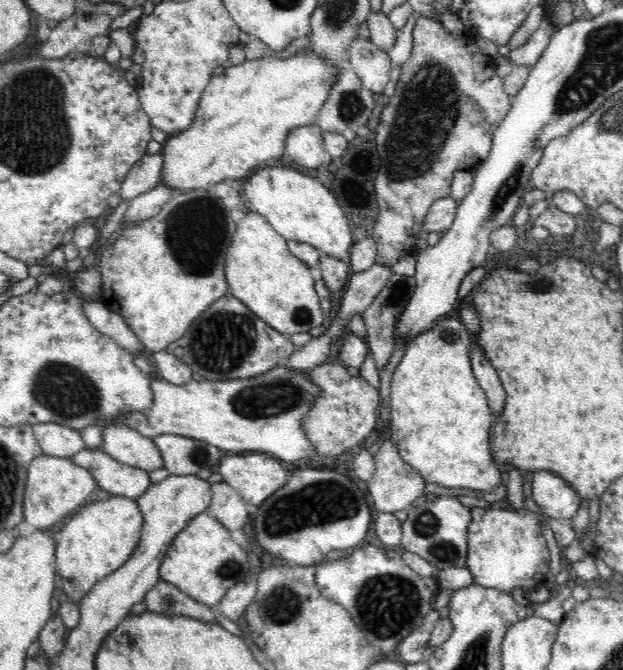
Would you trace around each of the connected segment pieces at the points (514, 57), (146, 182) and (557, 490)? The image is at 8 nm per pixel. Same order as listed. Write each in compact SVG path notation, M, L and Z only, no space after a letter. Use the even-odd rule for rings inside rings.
M546 19L543 20L540 28L530 36L530 40L528 40L524 46L513 49L513 51L508 54L507 57L510 59L511 64L524 65L528 68L533 67L549 44L554 30L556 30L556 28L554 28L552 23Z
M146 152L126 174L122 188L120 188L120 200L132 200L140 194L144 194L160 184L162 174L162 155Z
M536 470L531 475L532 504L546 517L569 522L578 514L581 498L568 482L549 470Z

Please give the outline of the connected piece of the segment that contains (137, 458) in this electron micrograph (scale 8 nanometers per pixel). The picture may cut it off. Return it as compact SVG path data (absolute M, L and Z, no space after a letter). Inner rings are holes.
M109 425L102 431L102 450L122 464L145 471L163 468L163 458L153 439L128 425Z

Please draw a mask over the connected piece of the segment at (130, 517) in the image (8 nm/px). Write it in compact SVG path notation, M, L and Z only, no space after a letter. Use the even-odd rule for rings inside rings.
M111 495L102 502L94 502L86 508L80 508L70 518L69 522L55 530L55 563L57 568L57 586L62 587L65 598L69 598L74 604L80 604L80 598L88 594L98 580L118 570L122 564L132 556L134 548L138 546L140 534L142 534L144 517L134 499L124 496Z

